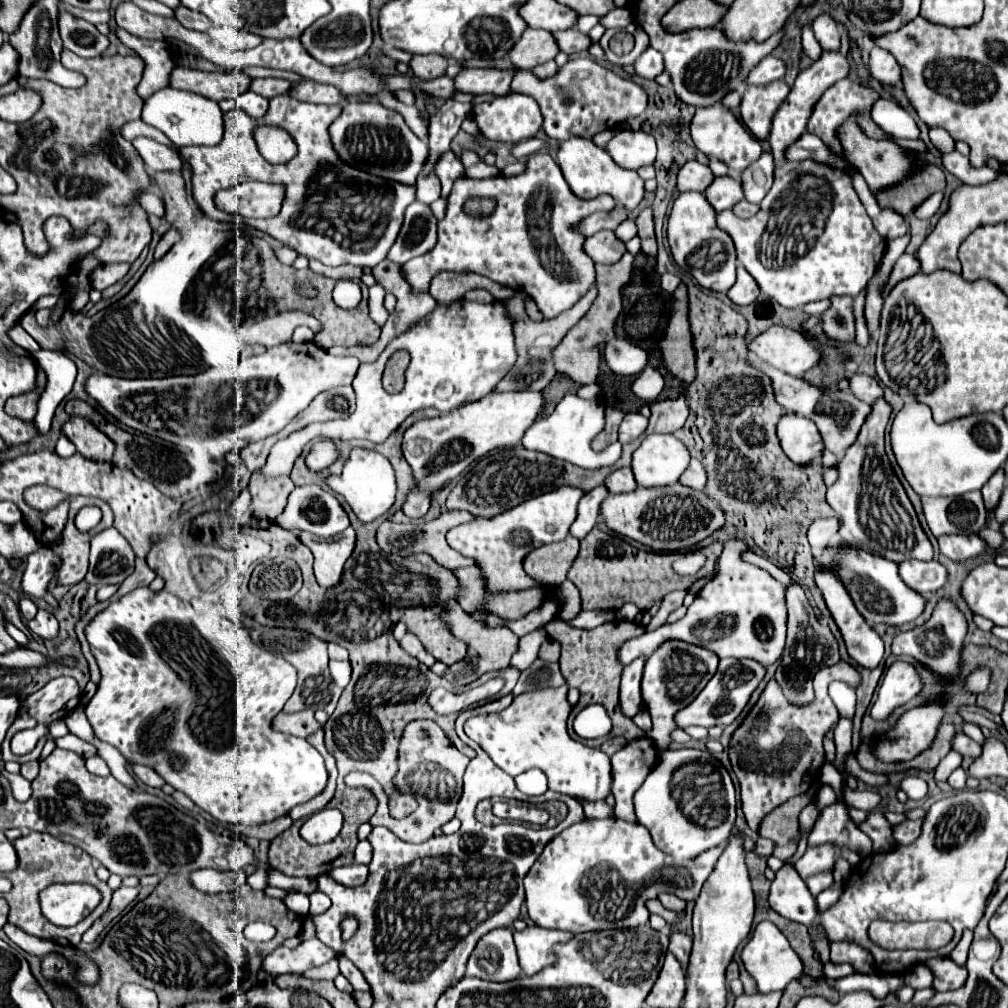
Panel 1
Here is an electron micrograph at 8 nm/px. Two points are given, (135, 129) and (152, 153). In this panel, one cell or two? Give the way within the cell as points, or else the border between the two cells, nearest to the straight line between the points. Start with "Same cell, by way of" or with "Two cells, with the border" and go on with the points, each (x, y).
Two cells, with the border (133, 142), (135, 139), (137, 139), (137, 137), (146, 137), (154, 139), (155, 141), (158, 141), (159, 143), (166, 145), (167, 147), (176, 149)

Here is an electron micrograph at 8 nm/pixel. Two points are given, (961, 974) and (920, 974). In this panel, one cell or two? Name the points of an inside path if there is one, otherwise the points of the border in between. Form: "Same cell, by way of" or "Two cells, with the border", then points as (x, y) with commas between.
Two cells, with the border (924, 962), (924, 964), (928, 964), (928, 966), (932, 968), (932, 972), (934, 975), (934, 981), (930, 988)

